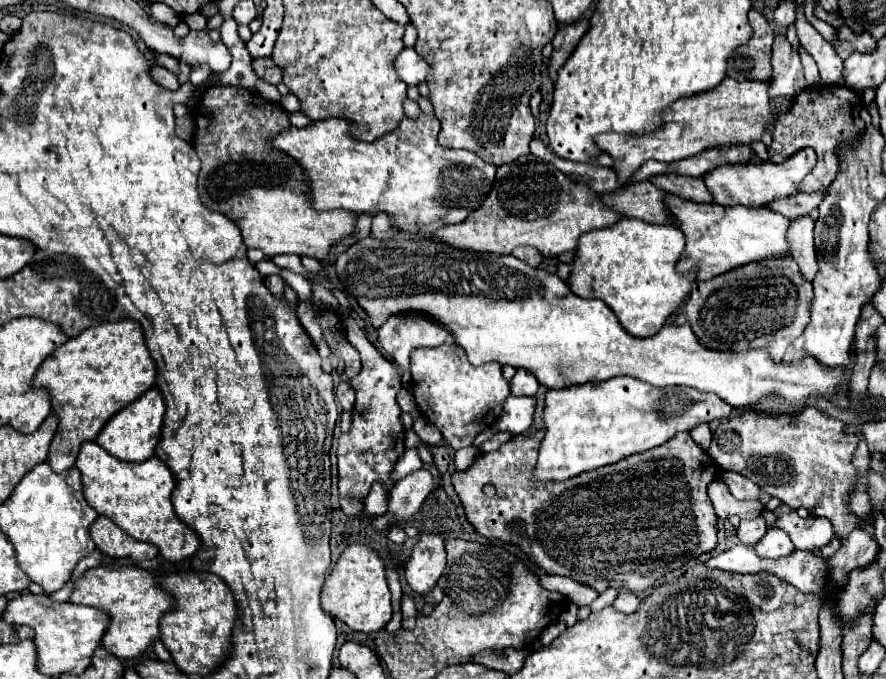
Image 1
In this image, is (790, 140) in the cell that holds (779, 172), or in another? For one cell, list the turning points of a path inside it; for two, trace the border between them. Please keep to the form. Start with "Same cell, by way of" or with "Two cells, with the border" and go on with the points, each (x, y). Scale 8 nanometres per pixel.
Two cells, with the border (770, 162), (786, 161), (795, 155), (797, 151), (801, 151), (802, 148), (812, 147), (815, 149), (817, 164), (799, 185), (800, 192)

